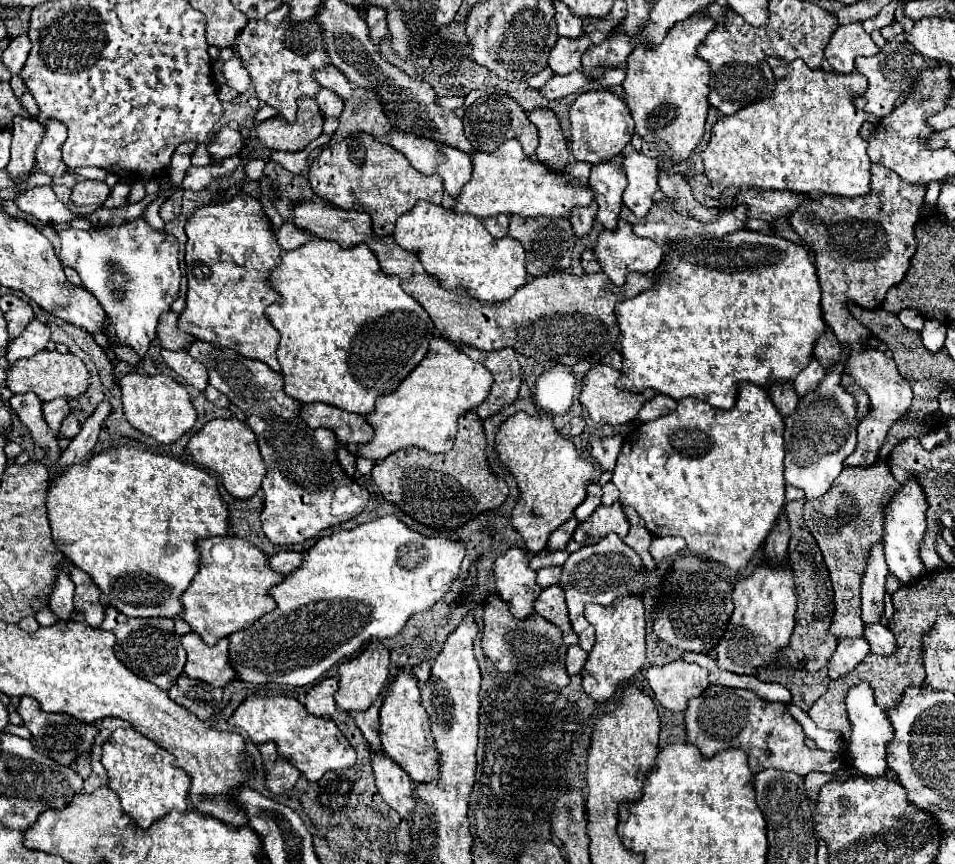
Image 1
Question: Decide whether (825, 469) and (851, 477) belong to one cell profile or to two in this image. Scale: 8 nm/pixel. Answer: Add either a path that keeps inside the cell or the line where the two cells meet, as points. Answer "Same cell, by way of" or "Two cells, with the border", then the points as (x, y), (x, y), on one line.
Two cells, with the border (806, 499), (817, 500), (825, 496), (826, 492), (829, 492), (830, 488), (832, 488), (834, 480), (838, 479), (838, 476), (840, 476), (845, 467)

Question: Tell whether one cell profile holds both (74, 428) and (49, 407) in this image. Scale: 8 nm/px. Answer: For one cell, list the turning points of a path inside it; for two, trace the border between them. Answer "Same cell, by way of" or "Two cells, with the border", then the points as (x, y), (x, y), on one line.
Two cells, with the border (58, 435), (62, 422), (66, 419), (66, 416), (72, 412)

